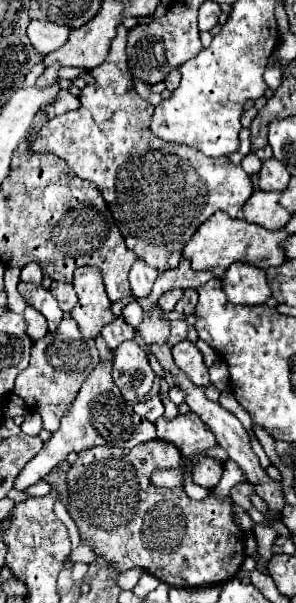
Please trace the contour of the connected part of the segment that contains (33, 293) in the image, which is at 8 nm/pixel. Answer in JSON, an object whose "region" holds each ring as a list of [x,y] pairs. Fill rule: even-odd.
{"region":[[[20,282],[18,292],[30,306],[34,306],[38,312],[42,312],[46,316],[48,328],[50,328],[50,332],[54,332],[58,328],[64,312],[58,306],[58,300],[52,296],[52,292],[42,288],[42,284],[32,284],[32,282]]]}

